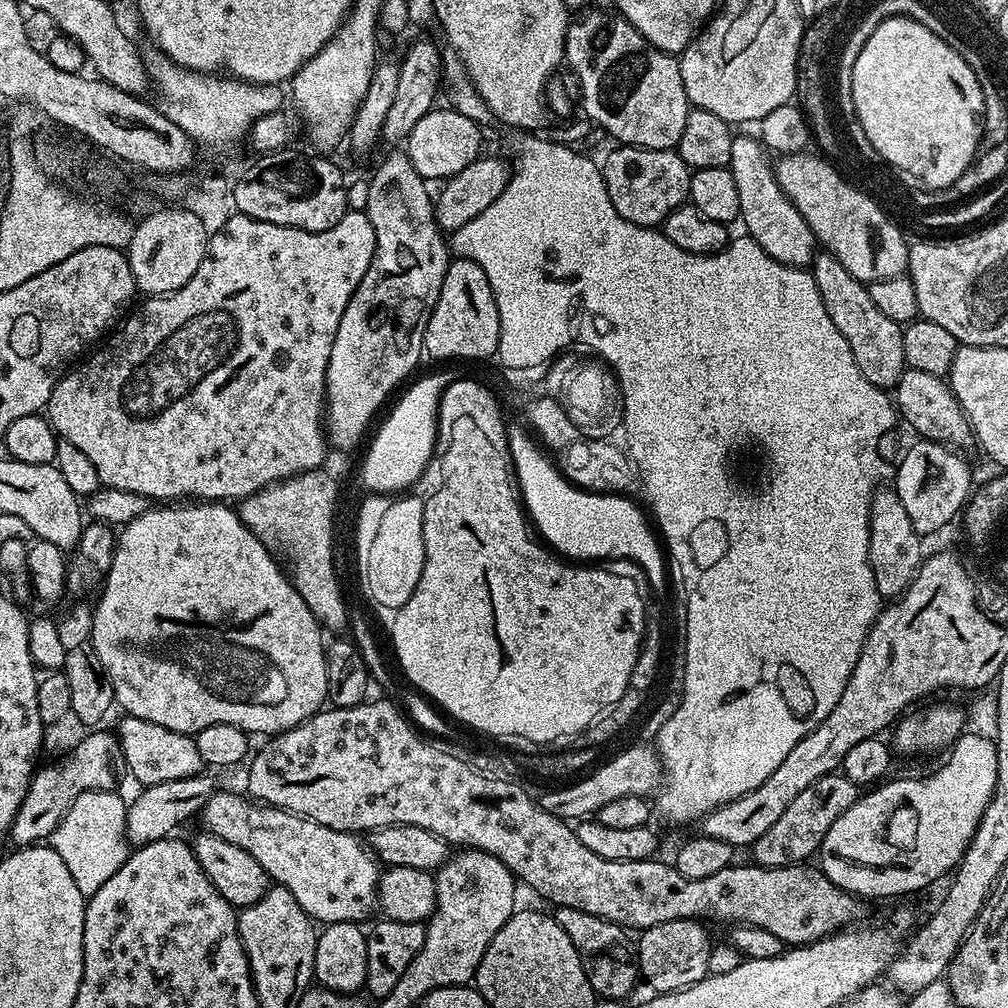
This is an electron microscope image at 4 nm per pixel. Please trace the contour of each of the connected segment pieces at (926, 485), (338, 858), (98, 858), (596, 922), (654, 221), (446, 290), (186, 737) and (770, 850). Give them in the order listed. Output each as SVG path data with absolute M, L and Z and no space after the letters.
M923 438L915 442L917 444L901 458L896 468L894 487L898 498L902 498L902 507L910 517L914 530L921 537L928 538L931 532L946 527L955 516L957 519L973 487L972 472L967 462L960 457L963 455L948 445Z
M217 790L202 809L211 835L242 846L266 870L269 881L290 890L298 906L321 925L334 922L364 922L378 908L381 865L371 847L359 835L339 832L305 816L272 808L247 795Z
M113 790L78 794L50 837L51 848L66 862L66 870L70 870L74 883L86 898L94 895L112 875L118 874L130 855L126 830L128 804L118 793Z
M557 907L554 912L558 926L566 930L574 950L578 950L580 960L588 972L588 981L600 1000L626 1001L636 988L636 980L641 979L640 961L634 951L634 944L628 941L629 933L621 925L586 914L582 910Z
M616 146L616 149L602 160L602 171L606 190L610 194L610 202L614 210L626 222L634 222L638 226L656 228L663 225L664 219L688 200L688 178L690 169L682 162L680 153L670 148L634 148L631 146Z
M453 259L446 278L442 278L438 302L424 331L425 353L436 360L484 360L497 355L499 341L498 306L494 290L490 290L490 282L486 282L486 270L473 260Z
M125 715L118 727L120 745L124 755L127 775L137 780L137 785L161 784L178 778L190 778L201 775L206 765L202 754L198 754L195 739L187 732L166 730L158 722L146 722L146 718Z
M842 774L818 778L818 782L806 786L806 790L802 790L798 798L794 798L794 802L786 806L782 818L778 818L778 822L774 822L774 826L770 826L770 830L766 830L762 838L758 838L750 845L751 863L759 864L762 868L785 868L811 861L820 851L826 838L826 830L834 826L836 819L857 798L858 786L850 782L850 778Z

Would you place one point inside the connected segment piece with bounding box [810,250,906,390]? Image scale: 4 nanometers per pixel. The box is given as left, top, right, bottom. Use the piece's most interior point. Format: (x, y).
(876, 341)

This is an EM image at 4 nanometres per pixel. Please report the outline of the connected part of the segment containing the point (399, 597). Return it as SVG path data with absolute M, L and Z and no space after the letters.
M409 495L400 496L400 504L396 502L396 506L388 510L370 549L370 588L380 602L390 604L390 612L409 601L425 565L425 539L422 536L424 499L421 495Z

